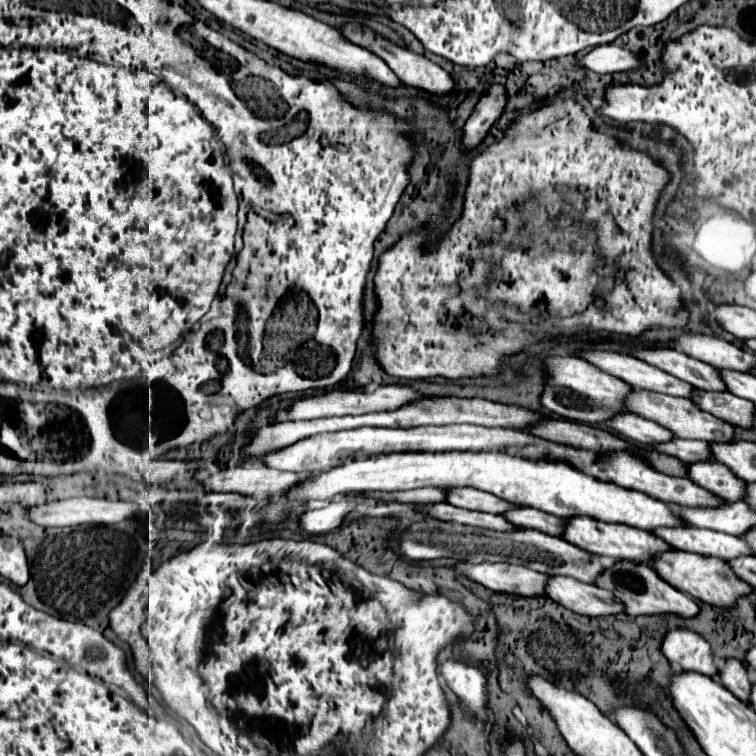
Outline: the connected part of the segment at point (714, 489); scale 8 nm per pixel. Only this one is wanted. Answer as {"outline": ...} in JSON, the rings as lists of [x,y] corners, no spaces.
{"outline":[[[694,462],[686,464],[686,476],[694,482],[706,488],[708,492],[724,498],[724,500],[740,500],[740,488],[744,488],[744,480],[736,478],[724,464],[710,462]]]}

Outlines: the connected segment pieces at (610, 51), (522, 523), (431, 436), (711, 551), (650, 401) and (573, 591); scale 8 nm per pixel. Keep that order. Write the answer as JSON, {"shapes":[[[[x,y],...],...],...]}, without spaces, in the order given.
{"shapes":[[[[604,44],[592,48],[586,56],[578,60],[580,68],[592,70],[596,74],[612,74],[612,72],[624,72],[638,68],[636,56],[628,52],[626,48],[618,48],[614,44]]],[[[512,508],[508,512],[502,514],[510,524],[518,526],[518,528],[536,528],[540,532],[548,532],[548,534],[558,534],[560,536],[560,520],[552,514],[546,514],[542,510],[536,508]]],[[[472,424],[458,426],[416,426],[416,428],[354,428],[336,434],[316,434],[304,438],[292,446],[286,446],[276,452],[268,452],[262,456],[262,464],[274,470],[286,472],[322,472],[324,468],[334,468],[336,464],[344,464],[346,460],[356,460],[372,454],[388,454],[388,452],[444,452],[444,450],[500,450],[504,444],[528,444],[532,436],[520,436],[520,432],[512,432],[508,428],[486,428]]],[[[676,526],[676,528],[656,528],[654,536],[672,544],[674,548],[696,552],[702,556],[720,556],[722,560],[730,560],[742,554],[748,554],[742,540],[724,532],[696,528],[696,526]]],[[[630,390],[628,396],[622,400],[622,406],[628,412],[634,412],[638,416],[658,422],[660,426],[664,426],[678,438],[692,438],[692,440],[704,440],[704,442],[708,442],[708,440],[728,442],[728,440],[732,440],[732,434],[734,434],[732,424],[696,408],[696,404],[692,404],[692,400],[688,400],[688,398],[670,396],[670,394],[662,394],[662,392],[650,392],[650,390]]],[[[550,576],[544,588],[546,596],[564,608],[584,614],[584,616],[608,616],[620,612],[616,608],[612,596],[608,592],[600,592],[600,588],[592,584],[584,584],[570,576]]]]}

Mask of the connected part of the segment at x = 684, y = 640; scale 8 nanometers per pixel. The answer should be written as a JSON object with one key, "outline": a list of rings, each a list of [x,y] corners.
{"outline":[[[670,628],[662,638],[662,652],[674,668],[696,670],[704,676],[716,676],[716,664],[710,644],[688,628]]]}

